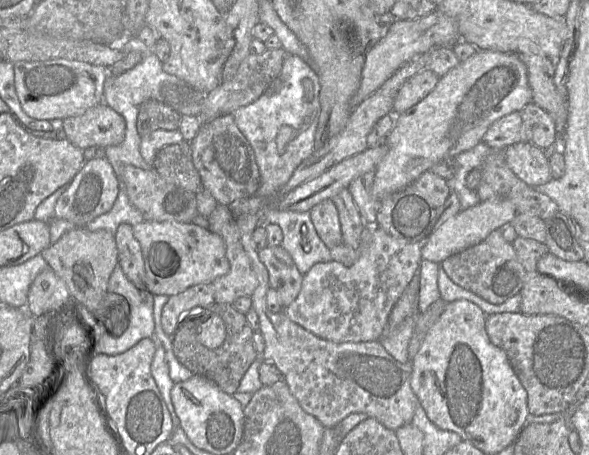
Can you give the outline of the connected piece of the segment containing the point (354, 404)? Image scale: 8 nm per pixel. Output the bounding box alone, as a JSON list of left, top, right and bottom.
[235,213,420,431]

